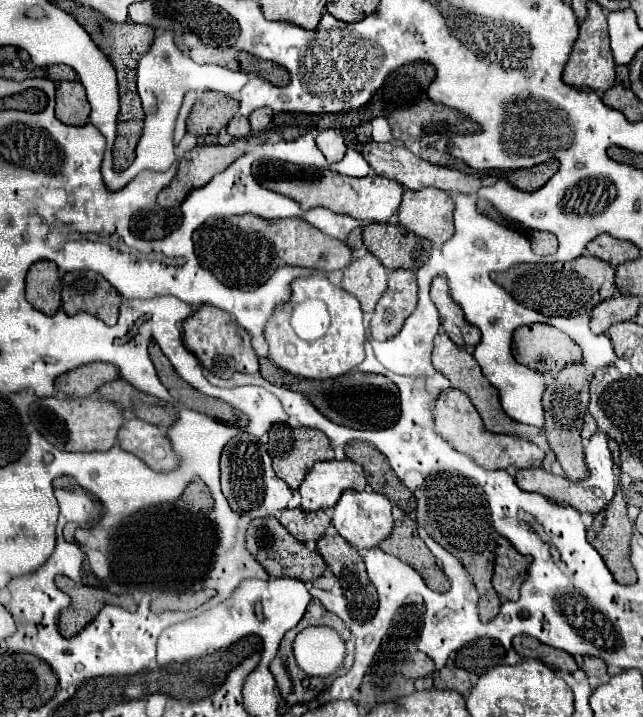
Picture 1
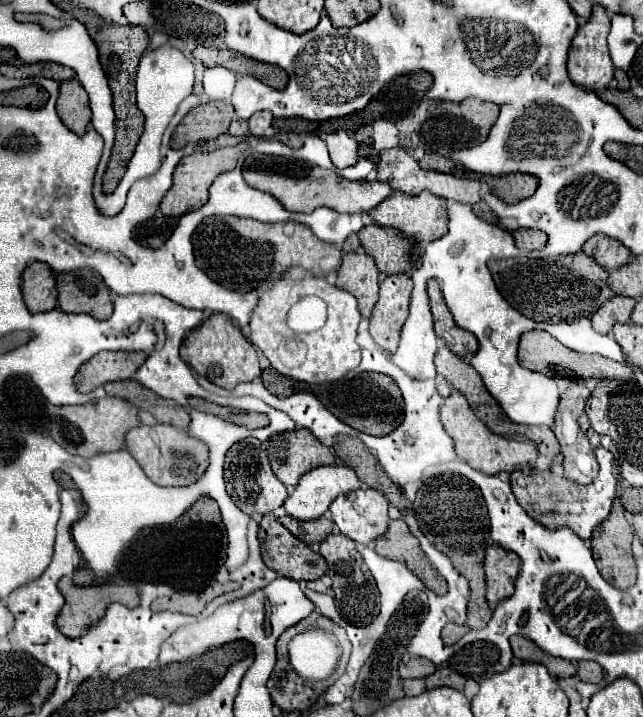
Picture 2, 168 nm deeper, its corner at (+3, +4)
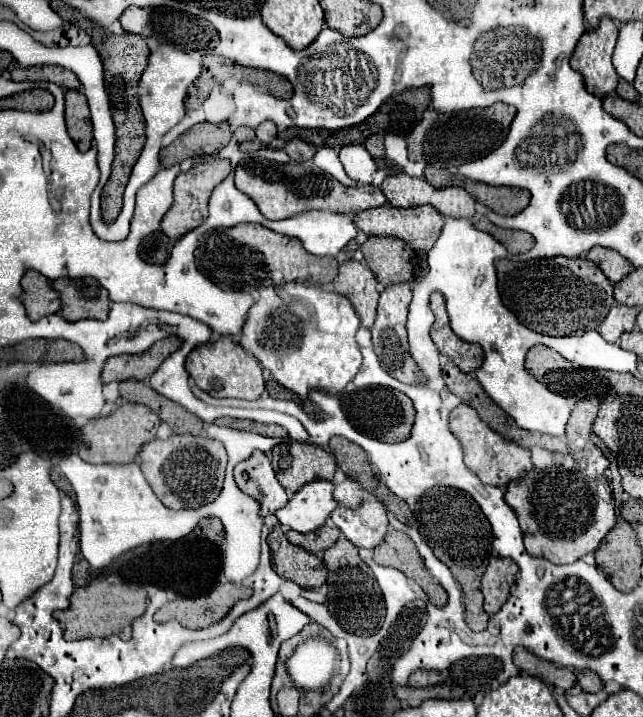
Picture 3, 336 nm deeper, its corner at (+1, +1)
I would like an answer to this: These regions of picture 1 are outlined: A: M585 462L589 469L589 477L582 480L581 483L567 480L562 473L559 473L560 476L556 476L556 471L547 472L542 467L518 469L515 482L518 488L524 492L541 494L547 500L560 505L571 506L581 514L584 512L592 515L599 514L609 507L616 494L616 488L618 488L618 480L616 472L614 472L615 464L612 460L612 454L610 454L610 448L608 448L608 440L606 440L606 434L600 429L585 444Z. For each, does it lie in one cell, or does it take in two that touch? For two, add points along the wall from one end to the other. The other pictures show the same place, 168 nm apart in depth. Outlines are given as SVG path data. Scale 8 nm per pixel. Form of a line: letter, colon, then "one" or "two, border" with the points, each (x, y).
A: one

